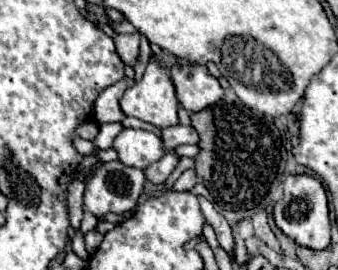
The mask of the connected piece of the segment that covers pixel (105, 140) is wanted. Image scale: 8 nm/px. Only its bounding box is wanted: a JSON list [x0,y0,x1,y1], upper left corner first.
[93,122,123,150]

